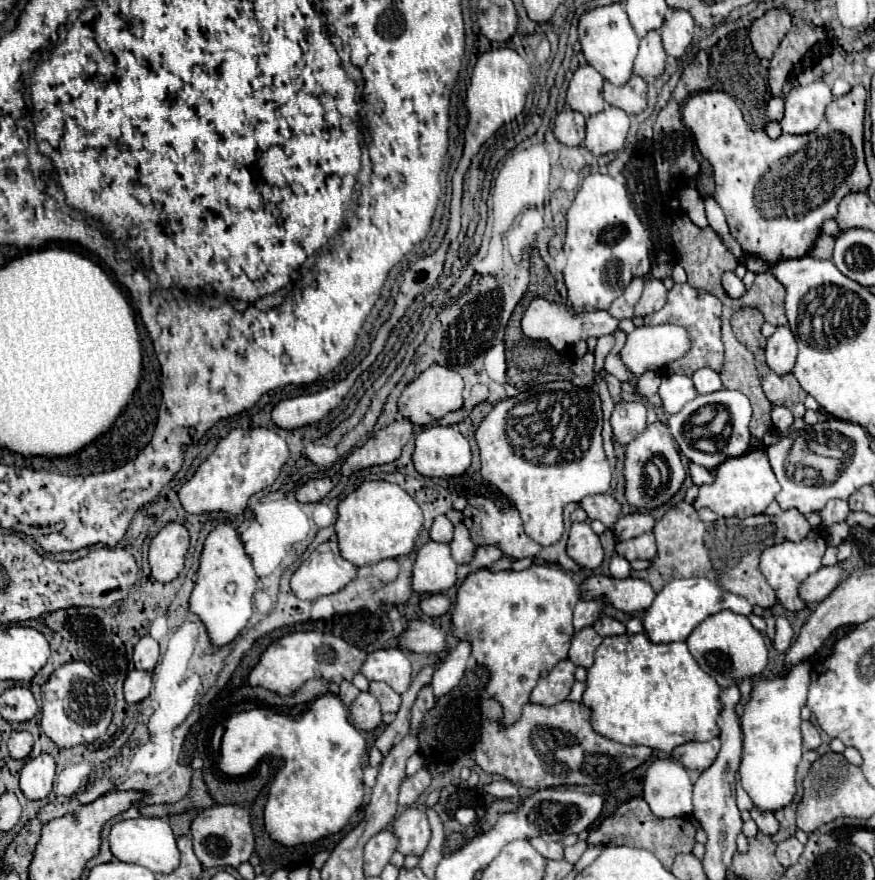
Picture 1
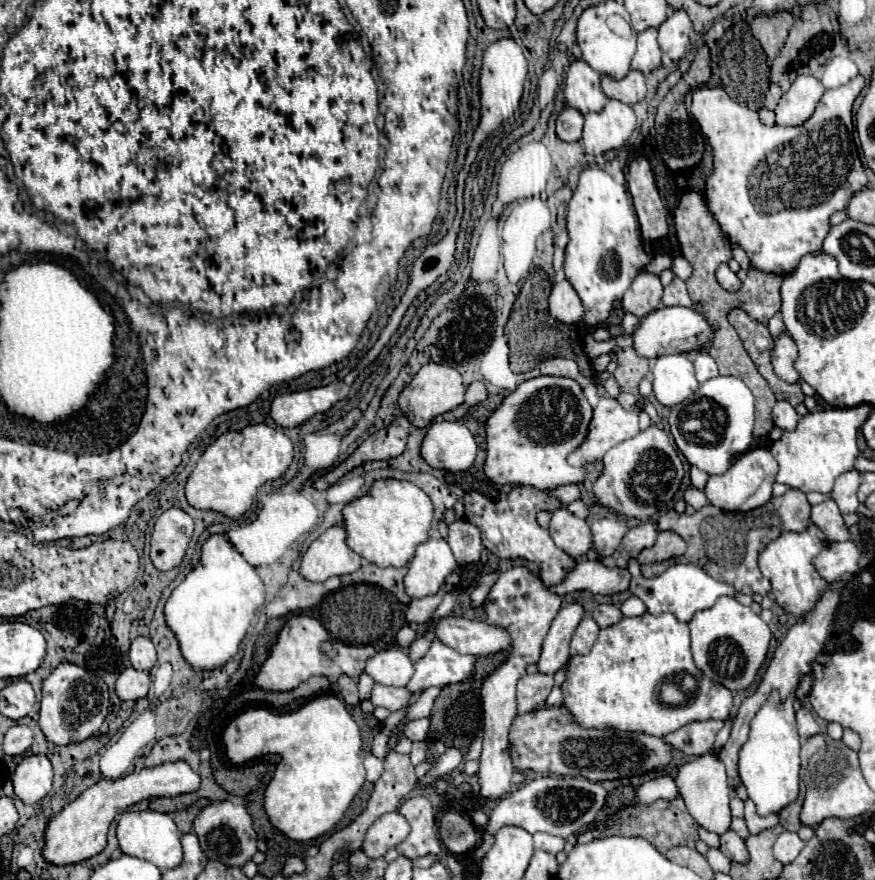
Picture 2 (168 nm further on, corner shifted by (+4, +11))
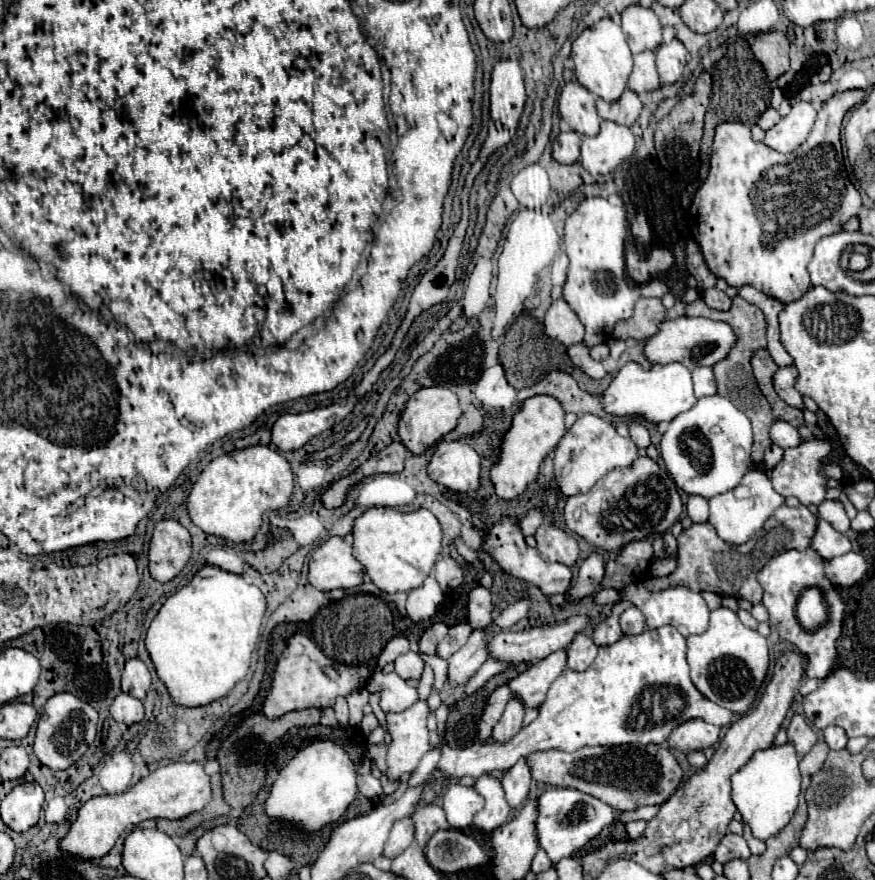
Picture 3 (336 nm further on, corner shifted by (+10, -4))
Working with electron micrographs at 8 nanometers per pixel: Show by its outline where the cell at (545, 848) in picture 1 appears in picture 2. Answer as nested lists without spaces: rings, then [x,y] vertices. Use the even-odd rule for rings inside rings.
[[[535,833],[533,839],[535,839],[535,849],[543,849],[543,851],[547,851],[551,855],[563,851],[565,841],[559,839],[559,837],[553,837],[553,835],[547,835],[547,833]]]

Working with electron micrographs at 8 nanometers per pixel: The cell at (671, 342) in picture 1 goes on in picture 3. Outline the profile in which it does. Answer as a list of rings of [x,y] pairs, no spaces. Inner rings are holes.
[[[675,318],[663,320],[659,324],[659,332],[645,340],[645,358],[651,364],[671,364],[679,362],[685,368],[693,370],[697,366],[713,366],[717,360],[723,360],[733,346],[733,330],[725,322],[715,322],[709,318]]]

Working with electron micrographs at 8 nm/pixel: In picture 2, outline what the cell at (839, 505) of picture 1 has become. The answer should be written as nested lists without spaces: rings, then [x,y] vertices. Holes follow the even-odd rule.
[[[827,499],[819,505],[813,505],[811,521],[819,529],[823,529],[823,533],[827,535],[829,541],[849,541],[851,539],[849,527],[845,525],[843,515],[841,515],[841,511],[833,499]]]

